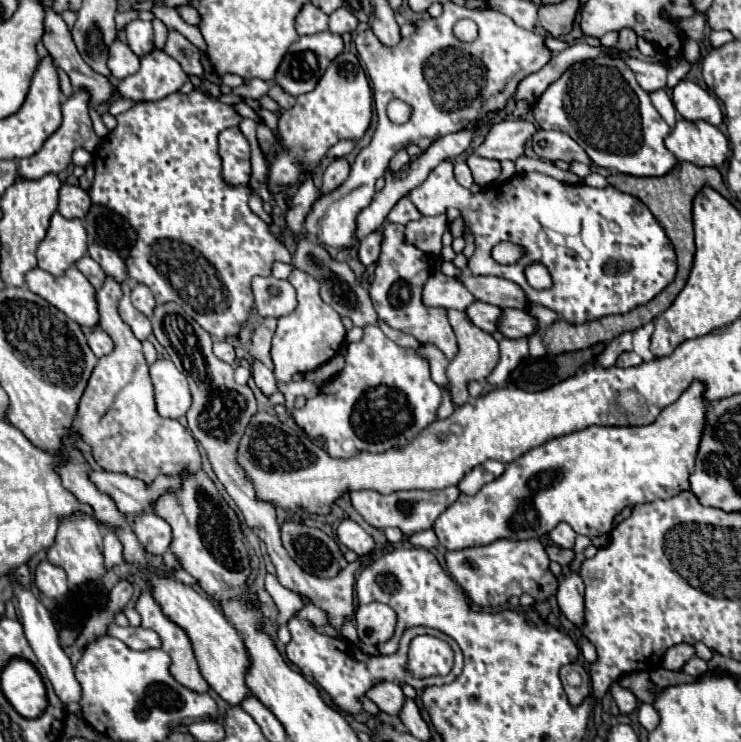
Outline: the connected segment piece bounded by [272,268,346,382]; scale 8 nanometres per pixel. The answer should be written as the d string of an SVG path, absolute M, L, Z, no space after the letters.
M294 268L288 276L288 282L296 288L298 306L292 314L282 316L278 320L278 328L272 340L272 360L274 360L274 376L282 382L290 382L294 374L310 372L324 362L328 362L340 350L340 344L346 336L342 316L320 298L320 284L316 284L314 276L300 272Z

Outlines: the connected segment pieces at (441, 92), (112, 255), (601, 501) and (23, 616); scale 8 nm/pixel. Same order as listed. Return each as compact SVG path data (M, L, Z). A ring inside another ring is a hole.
M454 2L444 4L442 16L418 20L418 32L402 38L396 48L382 46L370 30L358 34L354 44L372 82L378 130L374 130L370 146L362 148L356 156L344 184L340 184L336 192L322 194L304 220L308 236L318 236L322 224L322 238L318 240L320 244L334 248L352 246L356 242L356 214L374 198L374 182L384 176L390 158L398 150L408 148L410 144L424 150L438 136L476 126L488 112L502 110L512 98L518 82L540 70L554 56L542 34L516 26L502 12L490 8L468 10ZM460 18L470 18L478 24L478 38L470 44L458 42L452 34L452 26ZM394 98L404 100L412 108L412 116L406 124L390 124L386 106Z
M94 240L88 242L88 254L104 268L104 272L112 278L116 278L118 282L124 282L126 278L126 264L124 260L110 248L102 248L100 244L96 244Z
M694 380L690 388L660 416L646 426L588 426L584 430L558 436L538 448L528 450L514 460L506 472L486 484L478 494L460 494L458 500L446 508L434 522L438 542L446 550L462 550L470 546L484 546L498 538L544 538L558 522L568 522L576 534L594 538L612 530L614 518L630 504L652 502L656 498L672 498L682 490L688 490L688 476L692 474L696 448L700 446L700 432L704 432L704 412L708 412L708 400L704 398L706 384Z
M12 582L12 586L14 586L14 594L16 594L18 602L20 602L20 620L22 620L22 626L24 626L24 634L26 634L32 650L36 652L40 664L44 666L46 676L48 676L56 696L62 700L62 704L66 706L68 712L72 712L76 716L82 716L82 712L80 712L80 682L76 680L74 666L70 662L70 658L64 654L64 650L62 650L62 646L58 642L58 632L56 632L56 628L52 624L50 612L34 598L30 588L22 588L22 586L18 586L14 582Z

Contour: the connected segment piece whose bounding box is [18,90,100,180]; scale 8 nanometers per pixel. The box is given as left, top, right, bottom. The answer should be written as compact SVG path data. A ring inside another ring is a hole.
M76 90L74 96L70 96L64 104L62 104L62 124L60 128L44 142L42 150L38 150L34 156L20 160L18 166L18 178L20 180L40 180L46 174L60 174L66 170L66 166L72 160L72 152L76 148L84 148L88 152L94 152L100 146L100 138L96 136L94 128L92 128L92 120L88 116L88 94L84 90Z

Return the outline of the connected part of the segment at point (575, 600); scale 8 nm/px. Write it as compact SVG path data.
M570 572L560 580L556 600L570 622L584 624L584 582L578 572Z

